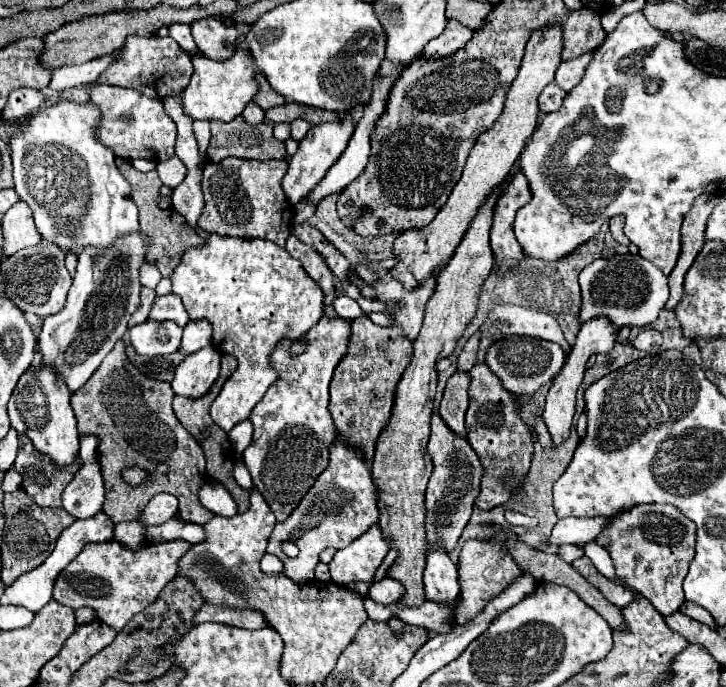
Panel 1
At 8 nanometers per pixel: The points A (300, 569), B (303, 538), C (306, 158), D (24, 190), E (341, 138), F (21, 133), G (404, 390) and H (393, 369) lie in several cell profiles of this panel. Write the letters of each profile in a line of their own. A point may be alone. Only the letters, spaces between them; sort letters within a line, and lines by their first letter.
A B
C E
D F
G
H

